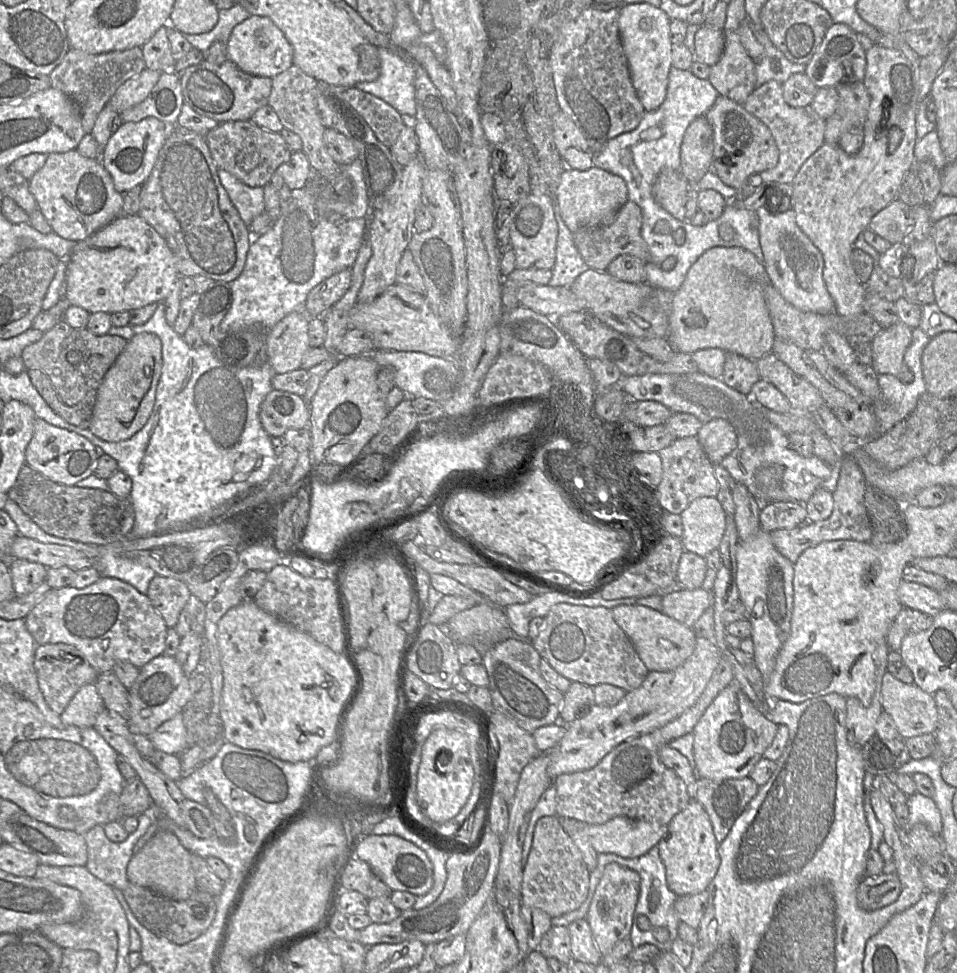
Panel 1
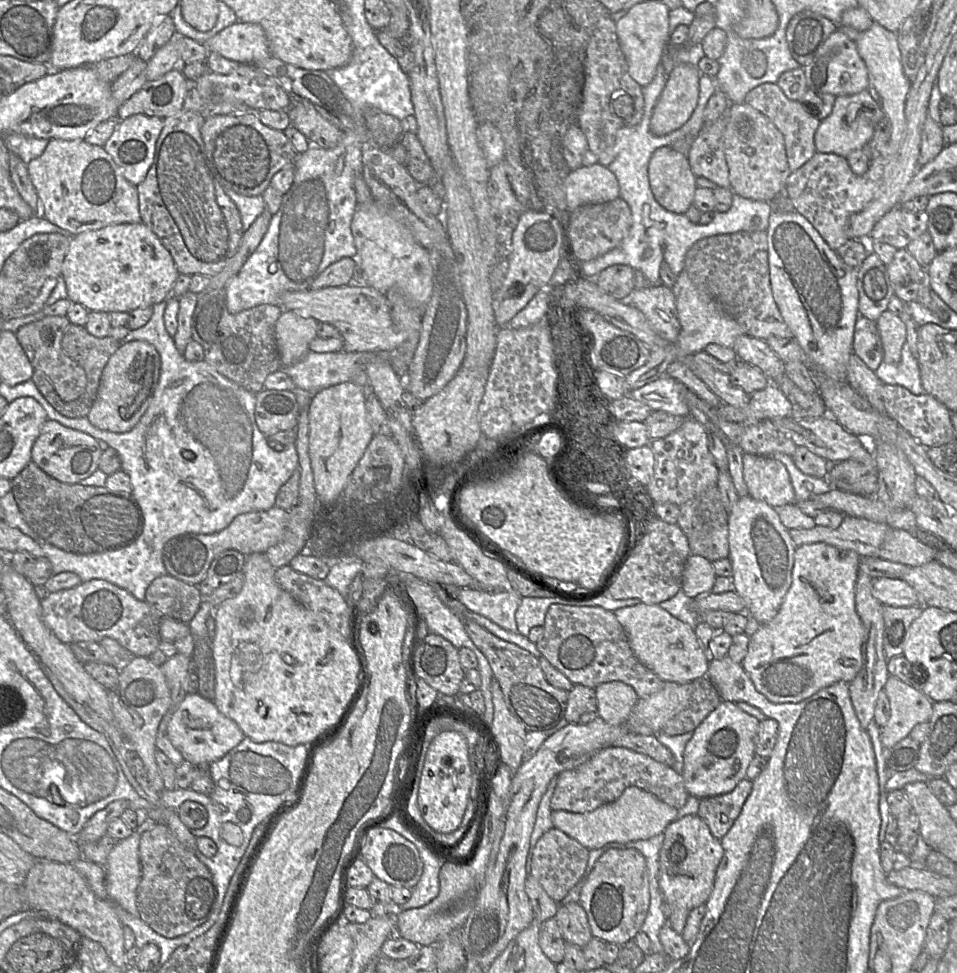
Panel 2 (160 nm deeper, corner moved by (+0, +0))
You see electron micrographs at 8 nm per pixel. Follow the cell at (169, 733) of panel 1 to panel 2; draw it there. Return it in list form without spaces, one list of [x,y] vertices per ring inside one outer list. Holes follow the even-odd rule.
[[[198,693],[186,694],[168,723],[167,733],[184,760],[195,767],[221,759],[245,737],[236,722],[219,712],[212,700]]]

